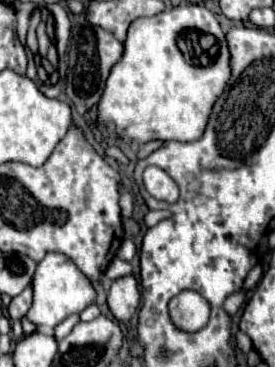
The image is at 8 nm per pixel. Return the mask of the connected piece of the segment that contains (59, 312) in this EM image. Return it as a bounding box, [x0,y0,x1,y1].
[26,252,96,328]

